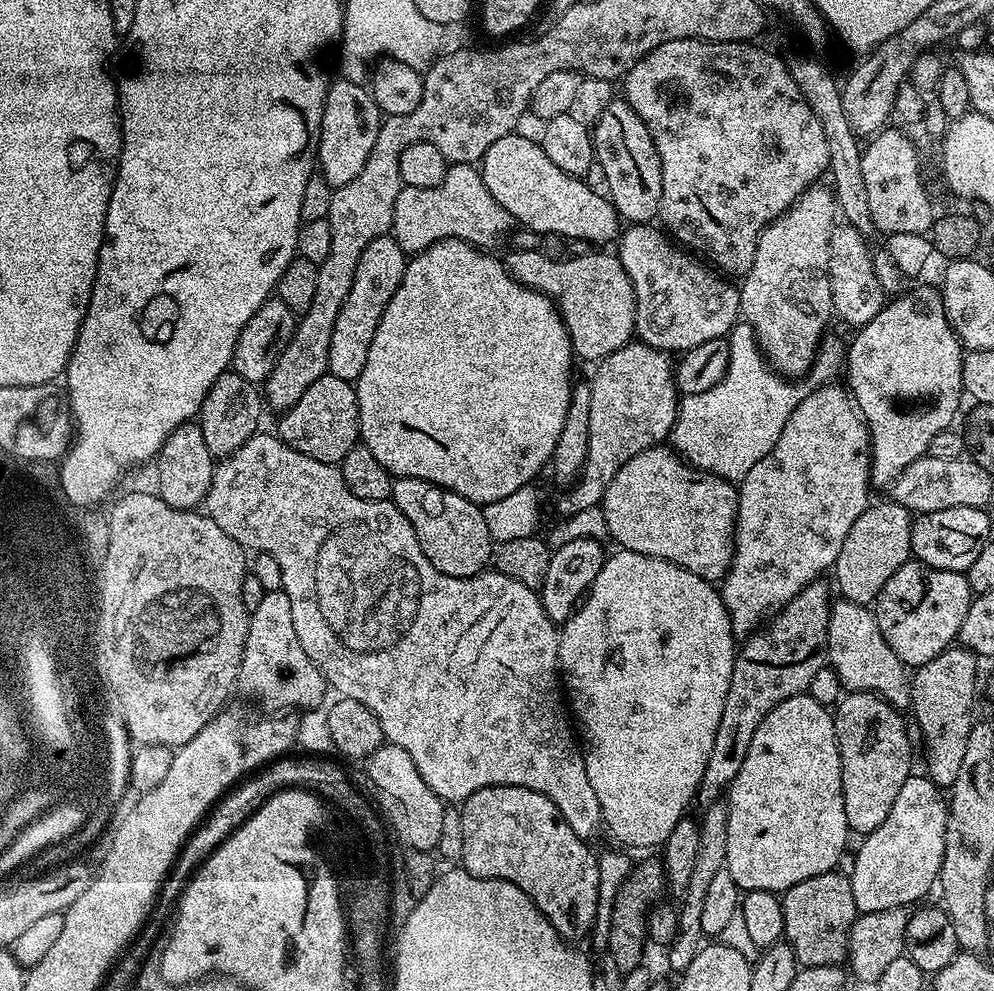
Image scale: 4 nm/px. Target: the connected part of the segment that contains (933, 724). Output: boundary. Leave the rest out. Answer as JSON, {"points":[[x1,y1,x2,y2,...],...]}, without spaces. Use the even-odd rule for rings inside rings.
{"points":[[953,646,938,654,938,658,930,658,930,662,915,669,910,676,910,713,916,718,928,747,926,775,942,790,951,789,966,757,967,742,974,725,972,707,976,704,976,663,975,652,963,646]]}

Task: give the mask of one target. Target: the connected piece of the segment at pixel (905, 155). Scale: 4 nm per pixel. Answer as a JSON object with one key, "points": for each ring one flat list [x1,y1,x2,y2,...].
{"points":[[885,127,867,141,862,152,862,179,870,194,870,214,874,218,877,233,885,237,894,234,931,233,938,215,924,189,924,176,920,158,912,140,899,127]]}

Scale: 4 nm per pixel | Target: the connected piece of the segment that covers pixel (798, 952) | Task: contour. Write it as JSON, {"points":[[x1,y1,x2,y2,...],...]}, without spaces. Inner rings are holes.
{"points":[[833,870,814,874,798,886,782,893,784,940,794,950,797,965,813,968,827,964,843,965,848,958,848,939,858,915,852,881,845,873]]}

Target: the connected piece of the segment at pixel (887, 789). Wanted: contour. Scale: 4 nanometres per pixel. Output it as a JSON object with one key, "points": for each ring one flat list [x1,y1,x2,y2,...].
{"points":[[848,692,835,705,836,741,842,766,842,802,846,802,846,822,855,835,857,832,857,837,869,836,871,832,878,830,878,826,882,826,882,822,886,822,906,778,913,775,912,740,908,737,908,728,900,716,903,716,901,709,895,708,873,692]]}

